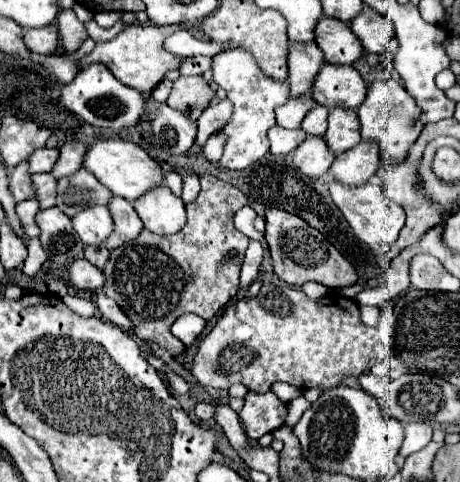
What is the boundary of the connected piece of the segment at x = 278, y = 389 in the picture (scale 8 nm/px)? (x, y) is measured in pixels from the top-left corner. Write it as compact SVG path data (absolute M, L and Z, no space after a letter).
M274 382L274 384L270 386L270 390L272 390L282 402L290 402L290 400L302 396L302 390L300 390L300 388L290 386L290 384L286 384L286 382Z

